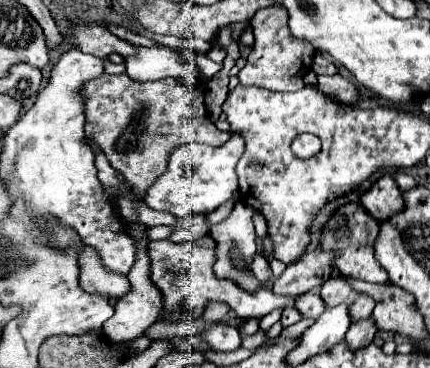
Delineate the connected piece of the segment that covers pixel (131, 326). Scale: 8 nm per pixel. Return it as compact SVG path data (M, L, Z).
M130 227L132 229L132 237L136 239L138 243L138 261L136 265L130 269L130 273L126 275L130 285L132 285L132 291L128 295L124 295L122 299L116 301L116 313L102 325L102 337L108 339L110 343L124 343L124 341L132 341L136 337L140 337L160 315L162 311L162 293L158 291L158 287L150 281L150 263L148 263L148 257L146 257L146 239L144 239L144 231L146 227Z

